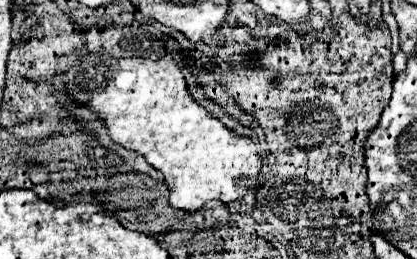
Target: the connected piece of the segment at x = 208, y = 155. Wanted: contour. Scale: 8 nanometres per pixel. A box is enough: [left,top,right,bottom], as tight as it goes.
[67,52,261,212]

